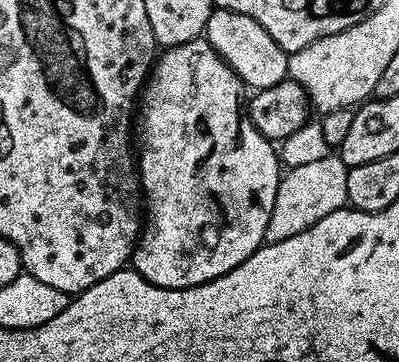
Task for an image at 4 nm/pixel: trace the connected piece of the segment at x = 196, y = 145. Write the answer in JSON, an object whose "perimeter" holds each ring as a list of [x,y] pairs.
{"perimeter":[[[205,38],[190,40],[168,48],[156,59],[137,104],[137,144],[138,147],[139,144],[143,147],[137,152],[137,171],[142,191],[145,193],[146,208],[145,223],[142,225],[135,250],[131,254],[130,263],[135,271],[141,273],[150,284],[156,284],[159,288],[188,288],[204,284],[241,266],[245,258],[249,258],[257,249],[263,247],[266,227],[269,226],[274,199],[277,198],[281,177],[281,156],[276,145],[263,137],[249,118],[243,79],[219,57],[215,47]]]}

